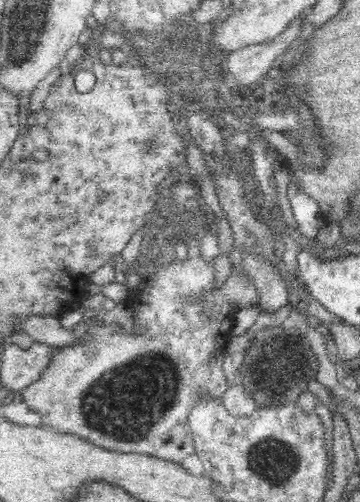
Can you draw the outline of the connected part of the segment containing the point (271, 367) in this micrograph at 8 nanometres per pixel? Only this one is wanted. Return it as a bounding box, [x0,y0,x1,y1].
[237,326,318,410]

